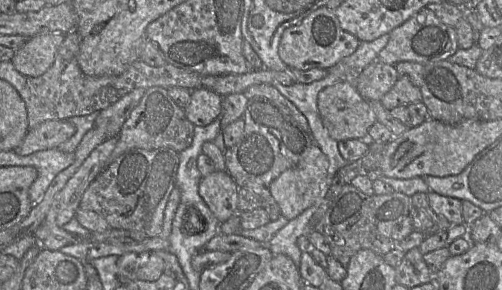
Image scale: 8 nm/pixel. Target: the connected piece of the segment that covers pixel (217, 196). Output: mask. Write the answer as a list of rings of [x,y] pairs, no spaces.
[[[215,171],[202,177],[199,194],[221,223],[239,214],[239,186],[227,171]]]

